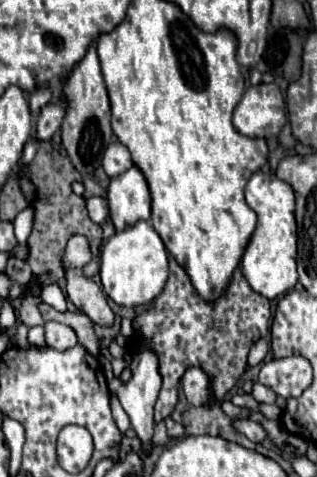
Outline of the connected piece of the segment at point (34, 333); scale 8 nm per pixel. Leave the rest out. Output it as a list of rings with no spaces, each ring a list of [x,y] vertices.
[[[37,325],[37,327],[31,327],[29,329],[29,345],[35,345],[35,347],[45,347],[45,337],[43,337],[43,327]]]

